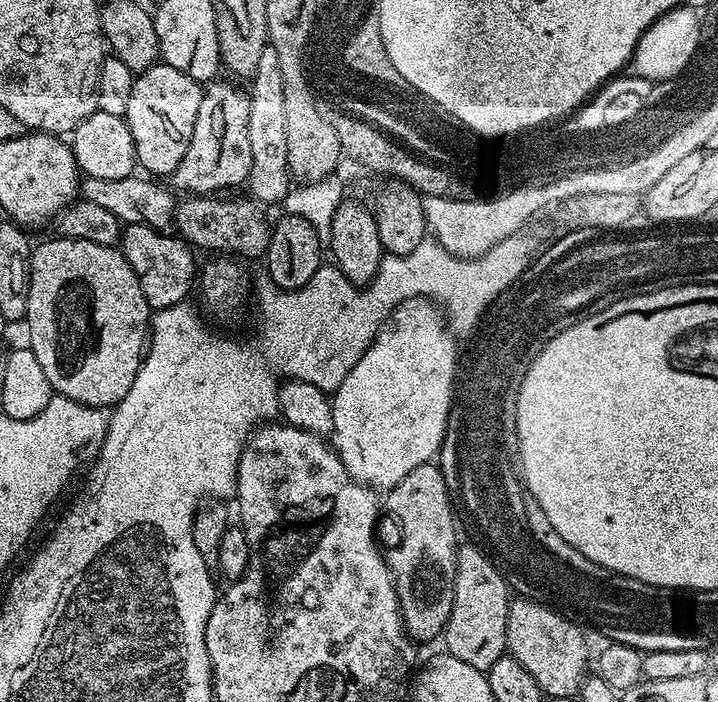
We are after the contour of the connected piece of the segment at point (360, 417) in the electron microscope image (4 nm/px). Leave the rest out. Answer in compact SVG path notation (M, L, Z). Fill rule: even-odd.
M424 298L405 300L392 313L384 327L380 329L376 336L376 341L364 351L362 358L358 358L358 362L350 370L350 374L346 374L342 386L336 388L334 395L331 397L332 413L334 414L334 426L332 427L334 444L340 453L340 461L344 463L346 470L357 482L367 484L373 490L390 489L398 482L402 482L402 478L406 478L406 474L410 474L410 470L418 470L418 466L429 463L439 453L440 446L444 443L444 432L448 428L448 410L452 406L454 381L458 375L458 356L456 360L455 339L457 340L457 337L446 327L441 311L435 303L429 302Z

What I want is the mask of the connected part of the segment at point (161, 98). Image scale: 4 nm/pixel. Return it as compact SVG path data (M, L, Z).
M158 62L133 79L126 119L134 138L139 167L145 173L156 178L167 177L186 158L201 95L202 88L197 81L163 62Z

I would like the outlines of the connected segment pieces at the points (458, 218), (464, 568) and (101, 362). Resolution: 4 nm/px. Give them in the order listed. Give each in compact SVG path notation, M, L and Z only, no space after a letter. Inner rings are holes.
M550 186L543 187L528 187L526 190L520 191L517 197L512 199L511 205L502 207L464 207L462 202L448 201L446 196L428 196L423 201L424 217L428 219L428 227L435 243L440 244L448 252L453 252L456 256L465 258L475 258L483 256L488 251L493 242L502 241L518 232L519 226L523 220L531 221L537 215L545 204L555 201L558 194Z
M465 543L456 554L454 606L444 631L445 651L460 662L483 672L507 651L506 618L510 603L510 586L497 565L489 562L473 543Z
M55 238L48 240L45 244L37 243L32 250L32 267L28 277L28 315L26 325L28 324L27 347L31 348L34 358L45 372L46 378L50 382L53 393L70 398L79 404L85 404L91 408L111 409L119 404L126 394L130 394L130 386L134 386L136 375L142 363L142 357L146 352L146 341L150 336L150 309L146 302L146 294L142 294L142 286L130 266L126 262L123 251L116 246L98 246L94 242L77 240L75 238Z

